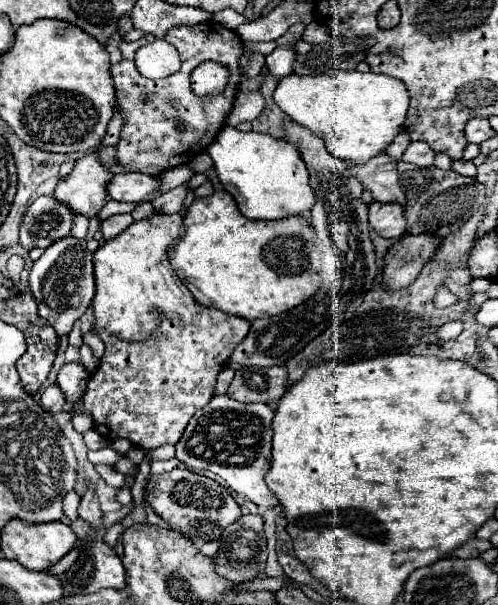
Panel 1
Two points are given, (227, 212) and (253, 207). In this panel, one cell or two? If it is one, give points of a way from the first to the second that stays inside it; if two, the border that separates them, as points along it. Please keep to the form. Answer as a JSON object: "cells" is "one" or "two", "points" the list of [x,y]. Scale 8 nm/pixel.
{"cells":"two","points":[[225,190],[232,195],[242,215],[251,220],[276,220],[289,217],[290,215],[302,215]]}

